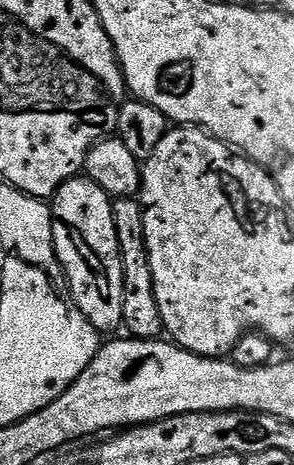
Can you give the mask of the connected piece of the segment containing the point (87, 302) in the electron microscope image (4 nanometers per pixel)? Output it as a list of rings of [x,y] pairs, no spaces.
[[[79,174],[74,179],[64,182],[64,186],[60,186],[60,190],[54,195],[50,204],[50,217],[54,219],[52,222],[54,252],[66,276],[70,299],[99,333],[106,334],[113,328],[121,329],[124,314],[124,270],[120,242],[116,238],[114,200],[104,190],[100,190],[96,182],[87,180],[85,175]]]

